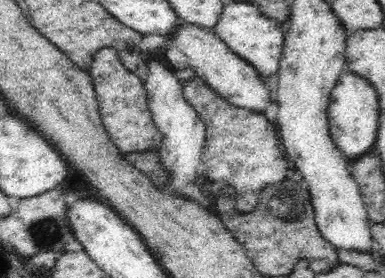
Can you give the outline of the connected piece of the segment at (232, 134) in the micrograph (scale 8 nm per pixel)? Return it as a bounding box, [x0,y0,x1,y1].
[182,76,287,211]

